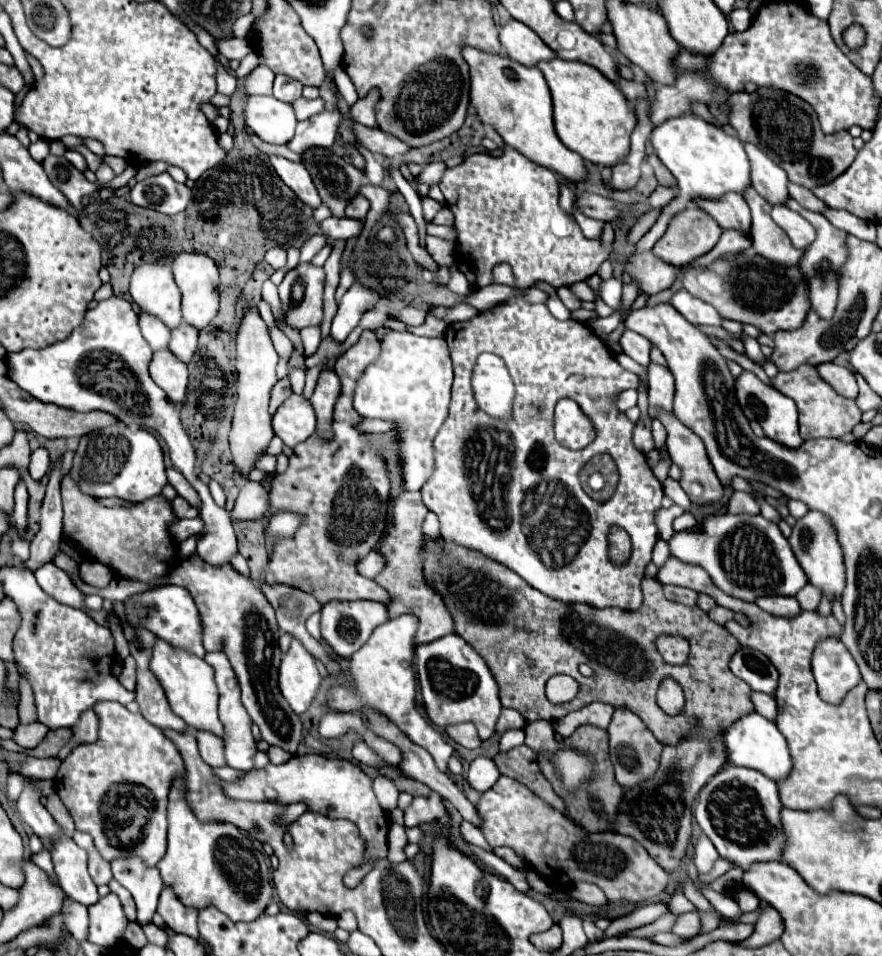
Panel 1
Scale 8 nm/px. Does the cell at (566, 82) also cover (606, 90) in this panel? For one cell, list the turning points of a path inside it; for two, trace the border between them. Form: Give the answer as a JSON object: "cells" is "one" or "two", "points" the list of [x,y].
{"cells":"one","points":[[588,84]]}

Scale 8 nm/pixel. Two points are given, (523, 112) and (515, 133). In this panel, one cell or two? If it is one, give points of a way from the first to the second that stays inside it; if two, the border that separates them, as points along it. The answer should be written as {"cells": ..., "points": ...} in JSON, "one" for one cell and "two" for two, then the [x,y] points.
{"cells":"one","points":[[524,123]]}

